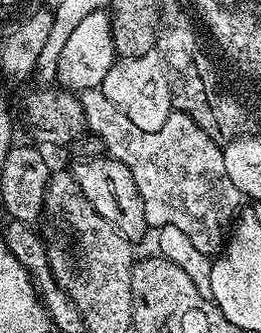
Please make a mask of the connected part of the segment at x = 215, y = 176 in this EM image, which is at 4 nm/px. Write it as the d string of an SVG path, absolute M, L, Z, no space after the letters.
M84 89L79 98L86 117L86 128L103 139L105 153L123 163L129 171L140 198L143 199L144 215L150 228L173 226L182 231L203 254L216 256L224 248L234 219L243 203L242 193L228 176L223 149L207 135L190 116L173 110L159 131L142 131L119 110L119 107L103 95L101 89Z

